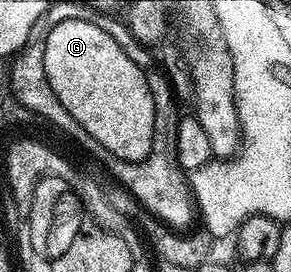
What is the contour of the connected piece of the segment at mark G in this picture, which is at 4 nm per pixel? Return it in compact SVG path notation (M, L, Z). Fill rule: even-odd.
M67 19L65 22L49 27L45 34L43 64L46 68L47 80L51 83L54 94L59 97L59 104L63 104L67 111L83 125L88 135L97 139L119 159L132 162L144 160L152 151L155 122L155 103L152 102L146 70L131 62L123 47L95 23L84 22L83 19Z

